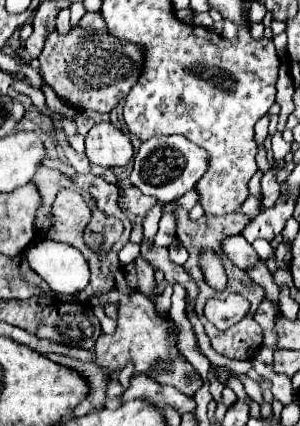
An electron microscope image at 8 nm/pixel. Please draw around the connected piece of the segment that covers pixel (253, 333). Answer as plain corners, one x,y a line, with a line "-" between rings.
196,301
196,315
204,323
204,329
212,341
212,347
230,359
252,359
254,351
262,345
262,327
252,319
246,317
244,321
236,323
234,327
220,331
204,317
204,301

